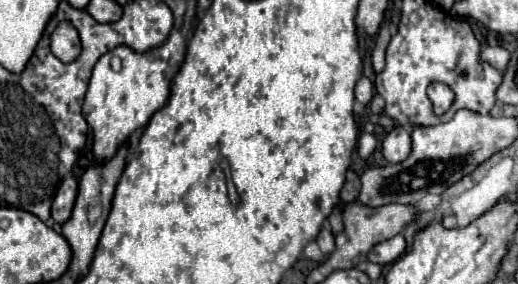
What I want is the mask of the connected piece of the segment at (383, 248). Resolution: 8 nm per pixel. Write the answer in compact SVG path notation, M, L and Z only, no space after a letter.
M398 233L392 239L380 241L376 247L372 247L372 251L368 253L368 261L378 263L378 265L388 265L394 263L406 249L406 241L404 237Z

